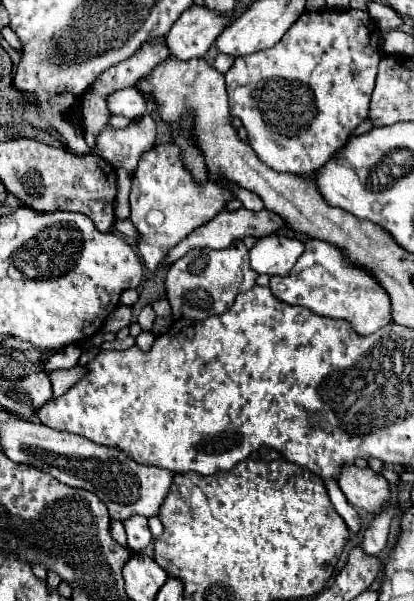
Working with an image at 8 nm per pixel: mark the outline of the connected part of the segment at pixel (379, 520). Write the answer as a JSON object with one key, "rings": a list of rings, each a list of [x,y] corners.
{"rings":[[[388,505],[384,511],[380,511],[376,515],[376,519],[364,531],[362,541],[360,541],[360,547],[366,549],[368,555],[380,555],[386,549],[388,531],[390,531],[390,523],[392,523],[394,511],[396,511],[396,505]]]}

